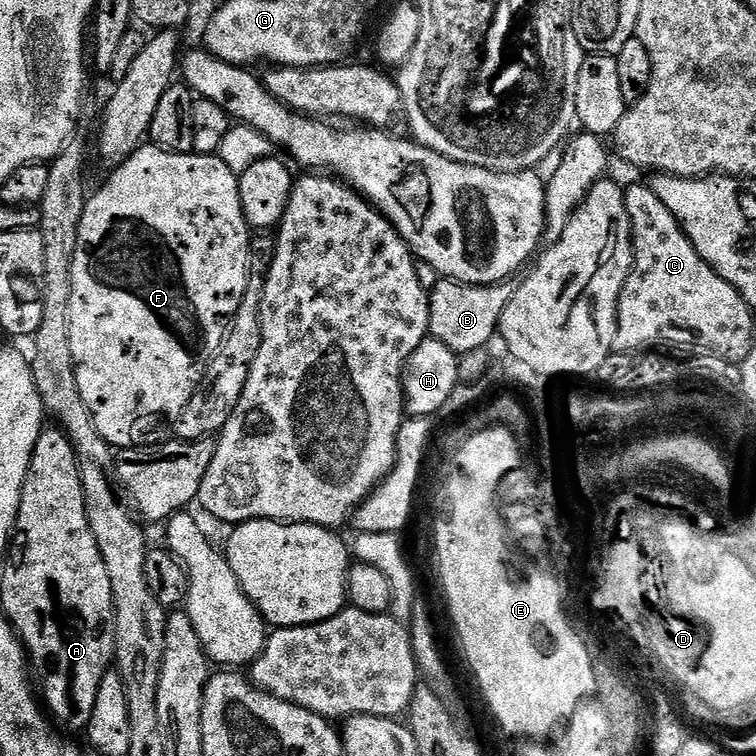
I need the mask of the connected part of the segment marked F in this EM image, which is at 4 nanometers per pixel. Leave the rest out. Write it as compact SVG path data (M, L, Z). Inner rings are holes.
M145 143L130 158L126 158L126 162L122 162L117 168L111 169L107 173L108 181L101 186L100 189L93 191L88 197L84 213L82 214L82 222L78 226L78 250L74 250L74 270L72 271L72 293L70 294L70 354L74 354L74 362L76 363L76 381L78 382L78 390L82 394L82 402L86 402L86 406L90 410L90 414L94 418L94 426L98 430L98 434L102 434L102 438L106 438L106 442L111 444L113 449L122 448L142 448L146 444L157 443L160 431L169 424L175 425L179 421L180 415L184 413L184 407L190 402L190 398L196 393L196 389L204 383L208 370L208 363L212 361L216 351L220 349L220 343L224 341L228 335L228 325L232 322L238 306L244 303L244 295L250 283L250 229L248 219L244 216L242 208L242 198L240 197L240 177L233 172L232 166L225 160L221 160L219 155L201 156L195 151L191 152L168 152L165 148L157 148L155 144Z

